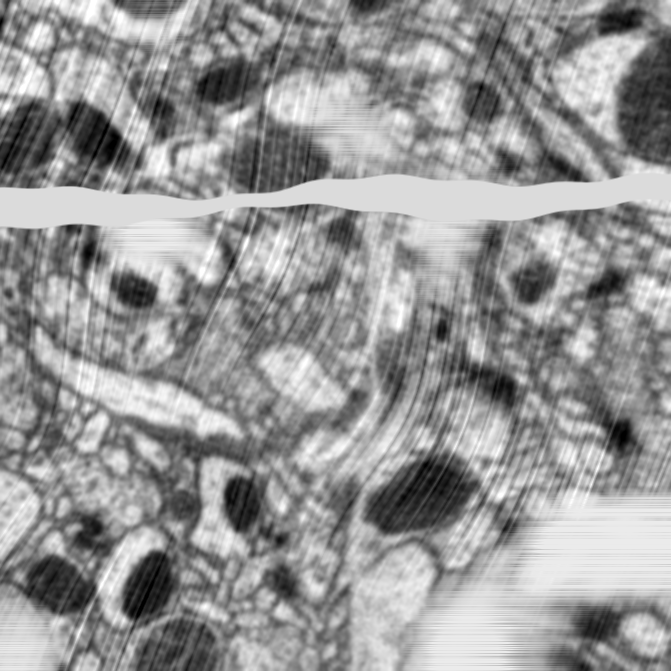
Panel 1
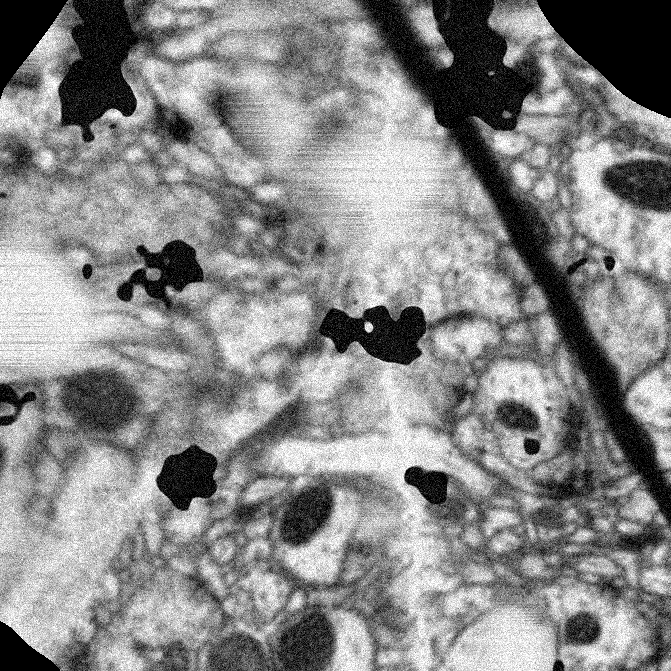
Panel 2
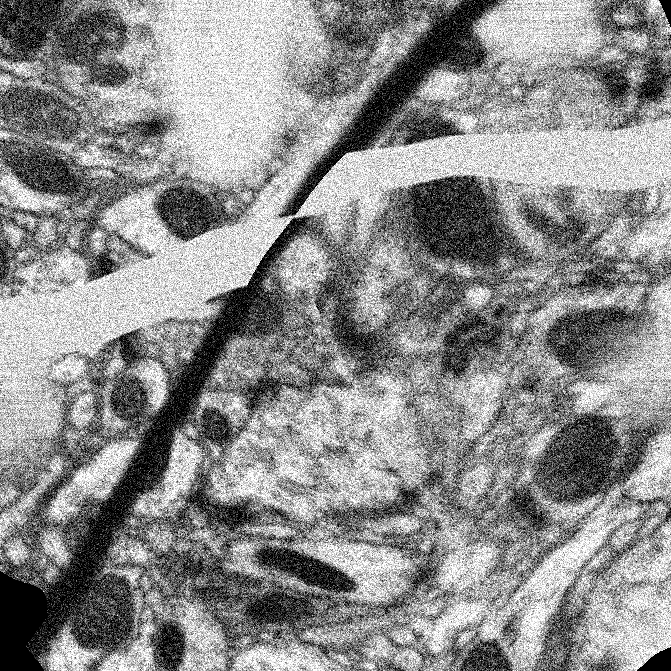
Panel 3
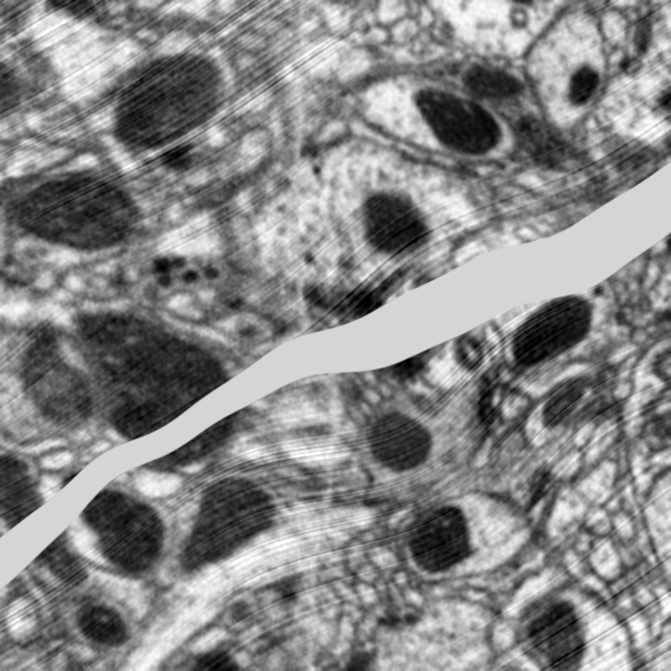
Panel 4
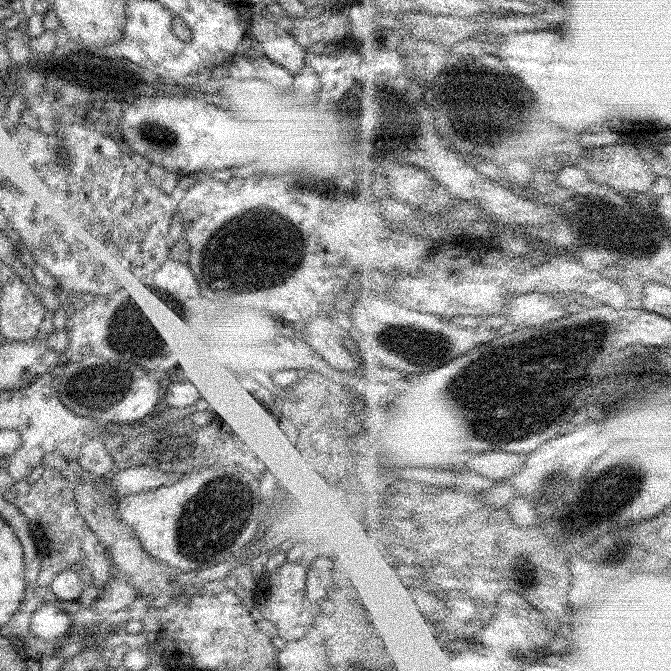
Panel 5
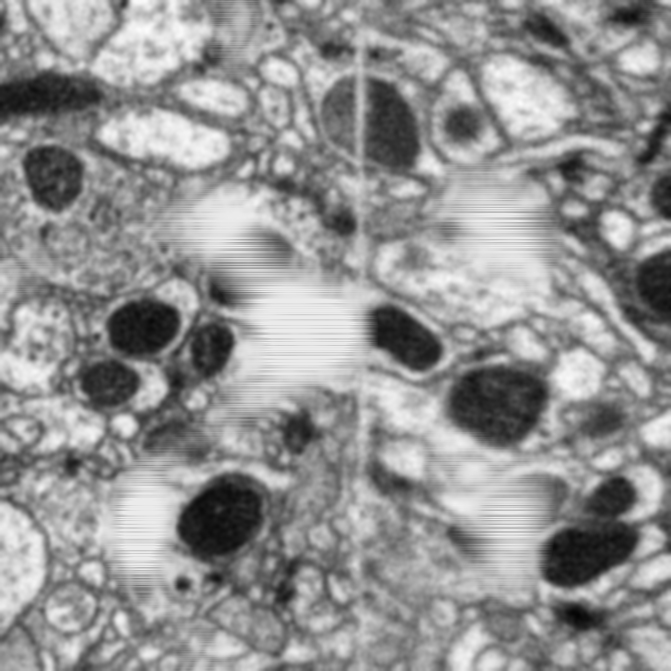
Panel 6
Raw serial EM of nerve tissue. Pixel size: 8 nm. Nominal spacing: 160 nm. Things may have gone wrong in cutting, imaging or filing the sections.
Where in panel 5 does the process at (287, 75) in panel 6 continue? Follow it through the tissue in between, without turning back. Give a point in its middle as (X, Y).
(276, 44)

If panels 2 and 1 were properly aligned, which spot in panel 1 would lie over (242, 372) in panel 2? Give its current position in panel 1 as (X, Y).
(428, 474)

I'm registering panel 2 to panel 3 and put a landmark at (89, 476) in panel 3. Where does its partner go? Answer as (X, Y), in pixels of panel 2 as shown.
(539, 524)

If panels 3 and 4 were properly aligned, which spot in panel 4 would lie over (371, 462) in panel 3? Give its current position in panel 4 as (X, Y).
(319, 200)

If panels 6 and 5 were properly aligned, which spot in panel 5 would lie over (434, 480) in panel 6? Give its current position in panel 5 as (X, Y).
(450, 469)

